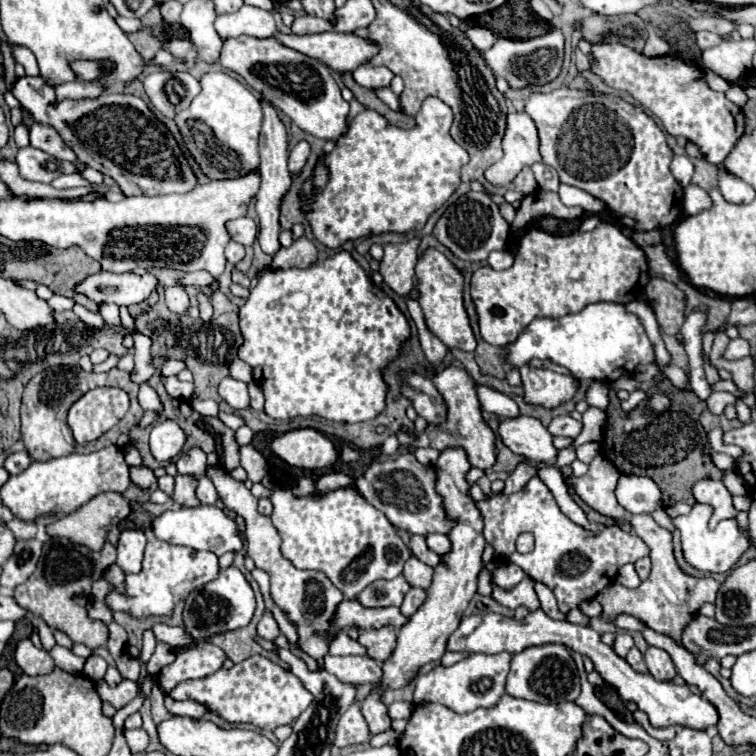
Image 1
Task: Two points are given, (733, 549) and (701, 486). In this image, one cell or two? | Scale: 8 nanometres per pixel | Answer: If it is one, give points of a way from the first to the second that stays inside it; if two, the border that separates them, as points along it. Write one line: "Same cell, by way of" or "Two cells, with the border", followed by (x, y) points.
Two cells, with the border (697, 503), (707, 504), (713, 508), (713, 514), (709, 523), (711, 529), (714, 529), (722, 520), (736, 519)

